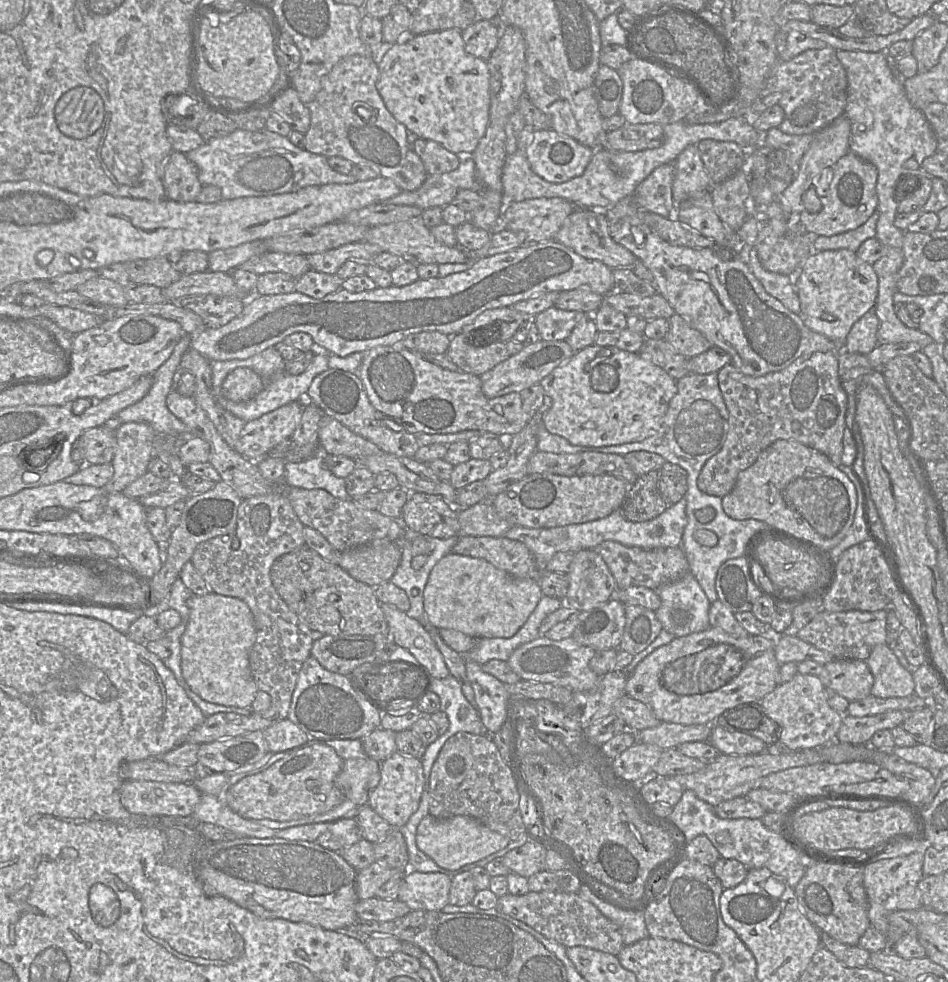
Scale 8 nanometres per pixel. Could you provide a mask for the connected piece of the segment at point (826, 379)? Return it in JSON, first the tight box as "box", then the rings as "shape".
{"box":[697,352,848,497],"shape":[[[816,352],[807,358],[795,360],[781,371],[760,377],[746,375],[732,363],[717,372],[719,388],[729,413],[729,430],[721,450],[708,459],[700,471],[697,479],[700,491],[712,496],[724,497],[734,488],[738,474],[750,467],[763,450],[780,439],[798,441],[825,454],[835,466],[842,464],[848,397],[839,377],[837,352]]]}

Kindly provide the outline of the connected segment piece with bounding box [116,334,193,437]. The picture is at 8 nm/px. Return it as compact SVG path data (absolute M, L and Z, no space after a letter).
M184 334L175 346L171 356L166 360L153 374L152 374L152 386L149 392L137 403L128 406L120 411L116 417L119 418L122 423L126 422L143 422L149 424L157 434L169 434L171 436L184 436L189 437L189 428L179 420L167 407L166 399L169 392L173 387L173 377L176 370L180 367L180 361L183 354L191 348L191 338Z

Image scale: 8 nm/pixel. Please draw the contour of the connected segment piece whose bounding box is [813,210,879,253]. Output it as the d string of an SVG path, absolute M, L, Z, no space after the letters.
M876 210L860 227L833 236L817 235L813 242L813 251L847 249L857 252L861 244L867 239L876 237L876 227L879 213Z

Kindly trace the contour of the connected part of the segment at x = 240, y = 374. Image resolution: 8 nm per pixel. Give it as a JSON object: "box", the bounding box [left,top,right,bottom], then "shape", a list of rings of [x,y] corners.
{"box":[222,367,265,402],"shape":[[[238,367],[230,372],[222,384],[223,395],[235,402],[246,402],[265,387],[263,378],[250,368]]]}

